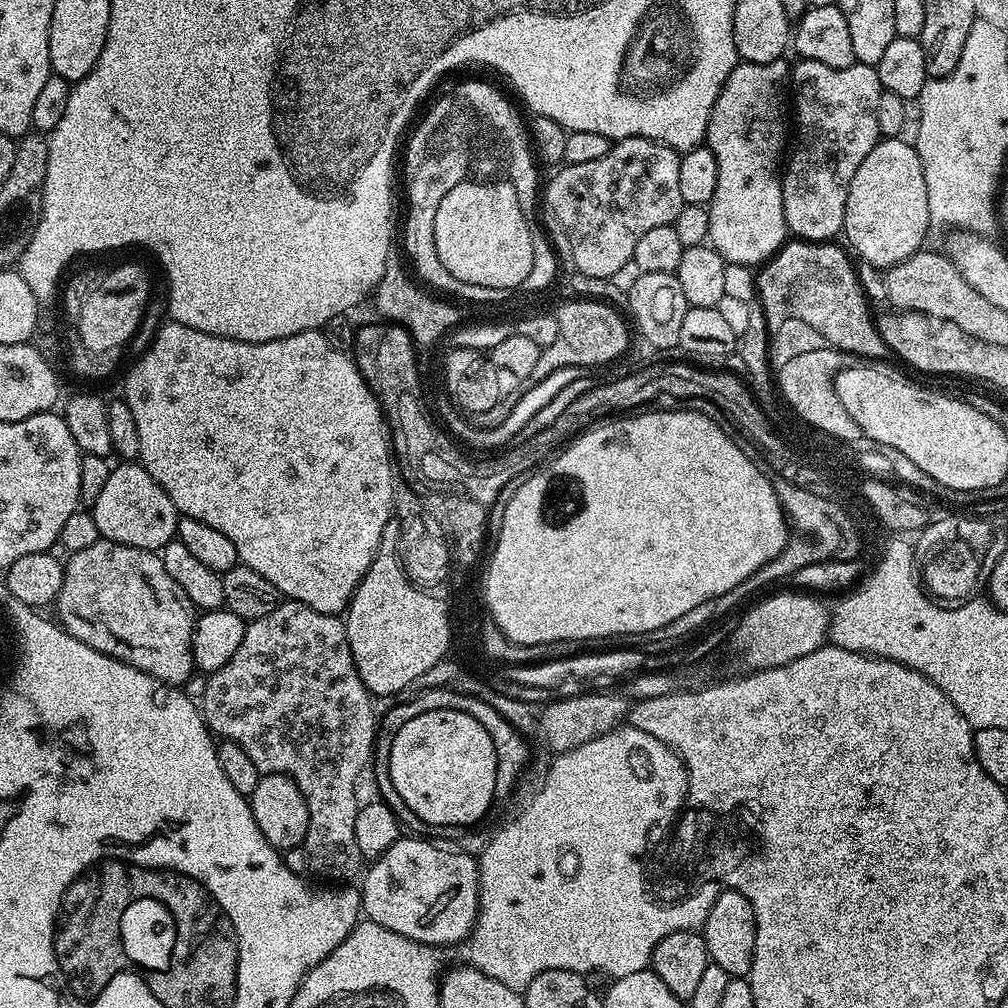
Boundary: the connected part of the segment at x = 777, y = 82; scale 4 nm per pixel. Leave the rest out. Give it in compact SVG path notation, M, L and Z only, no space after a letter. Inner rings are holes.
M781 58L774 62L766 62L765 64L733 63L730 68L730 78L726 78L726 82L722 86L722 90L712 107L710 122L708 123L706 146L712 151L714 158L718 162L718 186L714 190L714 198L711 204L707 205L709 214L709 232L707 239L710 241L711 247L715 248L728 264L742 264L745 266L752 266L751 264L756 264L755 266L763 265L784 247L786 237L789 235L788 223L782 210L782 160L780 164L780 155L784 152L784 139L787 136L789 139L790 136L789 125L788 128L784 125L784 92L786 96L786 81L790 76L790 64L789 61L786 61L787 59Z

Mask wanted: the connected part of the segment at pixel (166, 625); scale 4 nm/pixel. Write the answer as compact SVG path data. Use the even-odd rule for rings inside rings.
M102 538L87 550L74 552L70 562L64 565L62 590L56 595L54 611L59 623L71 636L78 638L78 642L86 642L86 646L154 678L173 686L184 686L194 673L192 632L196 629L198 612L193 608L186 590L182 590L182 586L166 574L166 566L162 566L155 551Z

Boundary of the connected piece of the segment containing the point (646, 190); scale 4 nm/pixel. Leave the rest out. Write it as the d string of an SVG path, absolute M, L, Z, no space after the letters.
M626 136L615 141L607 154L602 158L598 158L595 162L578 162L577 164L564 164L557 167L556 172L552 176L552 181L548 184L548 201L546 207L554 210L554 215L558 218L558 222L565 227L566 235L570 238L571 252L574 254L575 265L578 273L589 275L590 278L600 278L611 280L614 274L618 274L618 269L626 266L626 262L632 260L634 254L634 246L638 246L638 238L642 234L647 234L650 230L654 230L654 226L673 225L678 218L678 214L684 208L682 202L682 193L678 187L678 166L680 165L681 153L672 149L669 144L659 144L658 141L651 138L642 138L641 136Z

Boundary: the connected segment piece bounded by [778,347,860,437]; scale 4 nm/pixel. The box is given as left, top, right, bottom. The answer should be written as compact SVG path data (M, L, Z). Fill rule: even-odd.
M836 348L811 351L810 354L801 354L793 358L780 371L778 371L778 388L781 393L796 392L794 401L799 410L808 420L822 428L835 432L838 436L853 437L860 434L858 422L846 414L846 406L838 400L836 393L836 376L839 372L849 367L850 357L846 352L839 352Z

